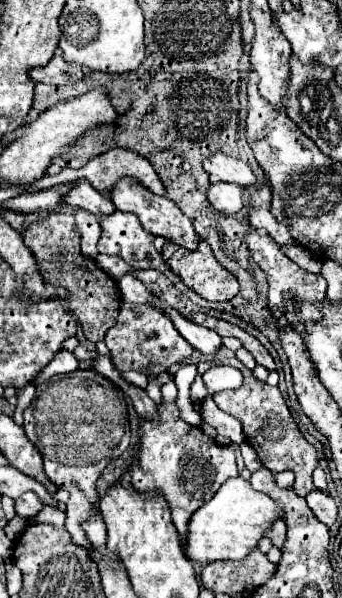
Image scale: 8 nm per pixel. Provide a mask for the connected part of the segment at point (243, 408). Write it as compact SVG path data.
M237 357L217 359L217 361L215 359L201 361L197 365L197 371L199 371L199 375L203 375L211 367L215 367L215 365L231 365L231 367L237 367L243 373L243 377L245 377L245 381L243 381L243 385L239 389L213 393L213 401L217 403L217 407L241 421L247 443L257 451L261 463L267 469L271 469L273 473L279 473L279 471L285 471L285 469L295 471L295 487L293 489L295 489L295 493L299 493L301 497L305 497L313 489L311 475L313 475L313 469L319 465L317 449L301 435L299 427L295 425L295 421L293 421L293 417L291 417L291 413L289 413L289 409L285 405L285 399L283 399L279 387L273 387L269 383L259 381L253 375L253 371L247 369Z

